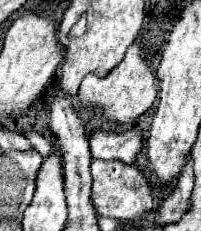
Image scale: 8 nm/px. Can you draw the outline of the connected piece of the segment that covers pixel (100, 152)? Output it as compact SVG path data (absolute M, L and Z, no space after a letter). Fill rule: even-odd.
M132 128L124 134L106 134L96 132L90 136L90 152L92 158L100 160L120 160L124 164L136 164L140 148L144 144L146 134L140 128ZM106 156L120 156L120 158L106 158Z

